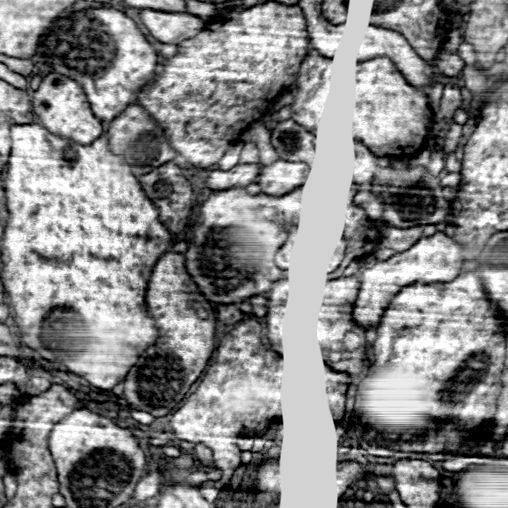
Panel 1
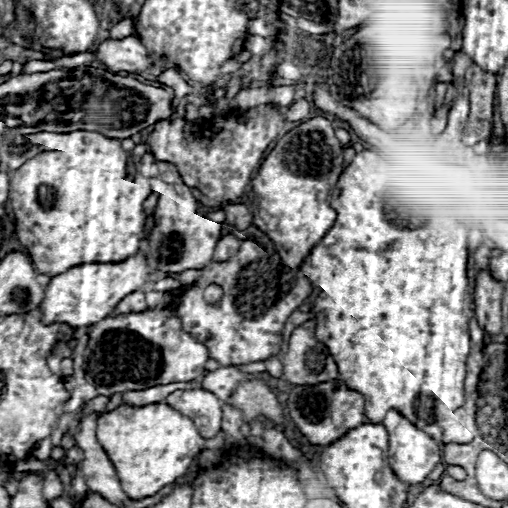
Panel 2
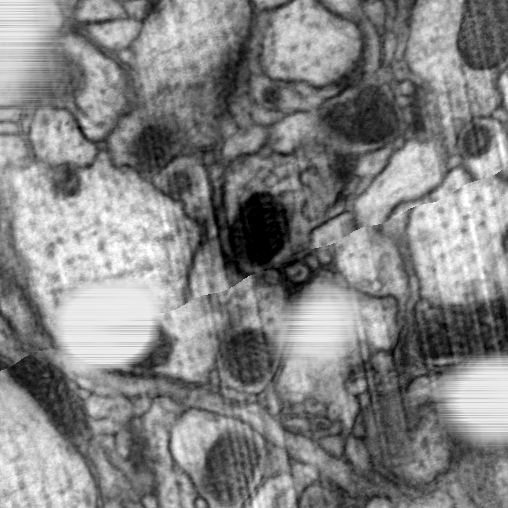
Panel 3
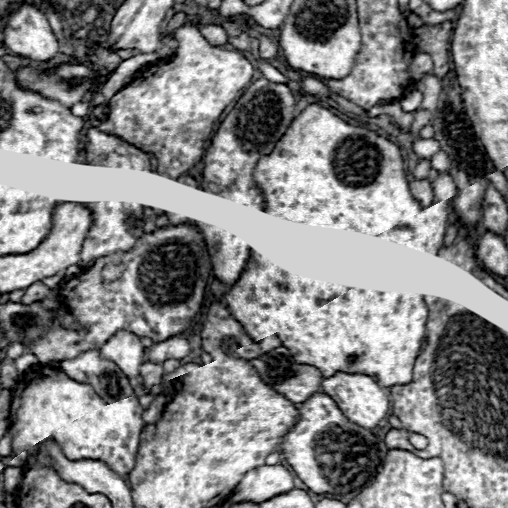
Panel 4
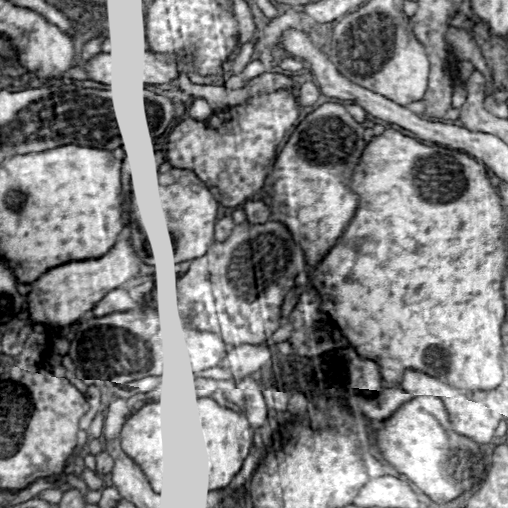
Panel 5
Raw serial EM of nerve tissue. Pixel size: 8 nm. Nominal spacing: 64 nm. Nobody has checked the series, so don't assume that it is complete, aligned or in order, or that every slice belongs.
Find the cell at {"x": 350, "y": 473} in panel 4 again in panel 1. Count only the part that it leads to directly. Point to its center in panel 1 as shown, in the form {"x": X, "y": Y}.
{"x": 95, "y": 47}

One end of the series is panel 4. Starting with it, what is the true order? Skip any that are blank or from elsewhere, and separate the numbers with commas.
4, 1, 3, 5, 2

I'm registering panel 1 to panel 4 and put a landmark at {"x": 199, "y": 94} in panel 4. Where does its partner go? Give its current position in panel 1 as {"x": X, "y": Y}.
{"x": 220, "y": 401}

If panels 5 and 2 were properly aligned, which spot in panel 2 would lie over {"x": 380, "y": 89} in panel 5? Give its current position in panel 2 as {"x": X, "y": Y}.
{"x": 367, "y": 110}

